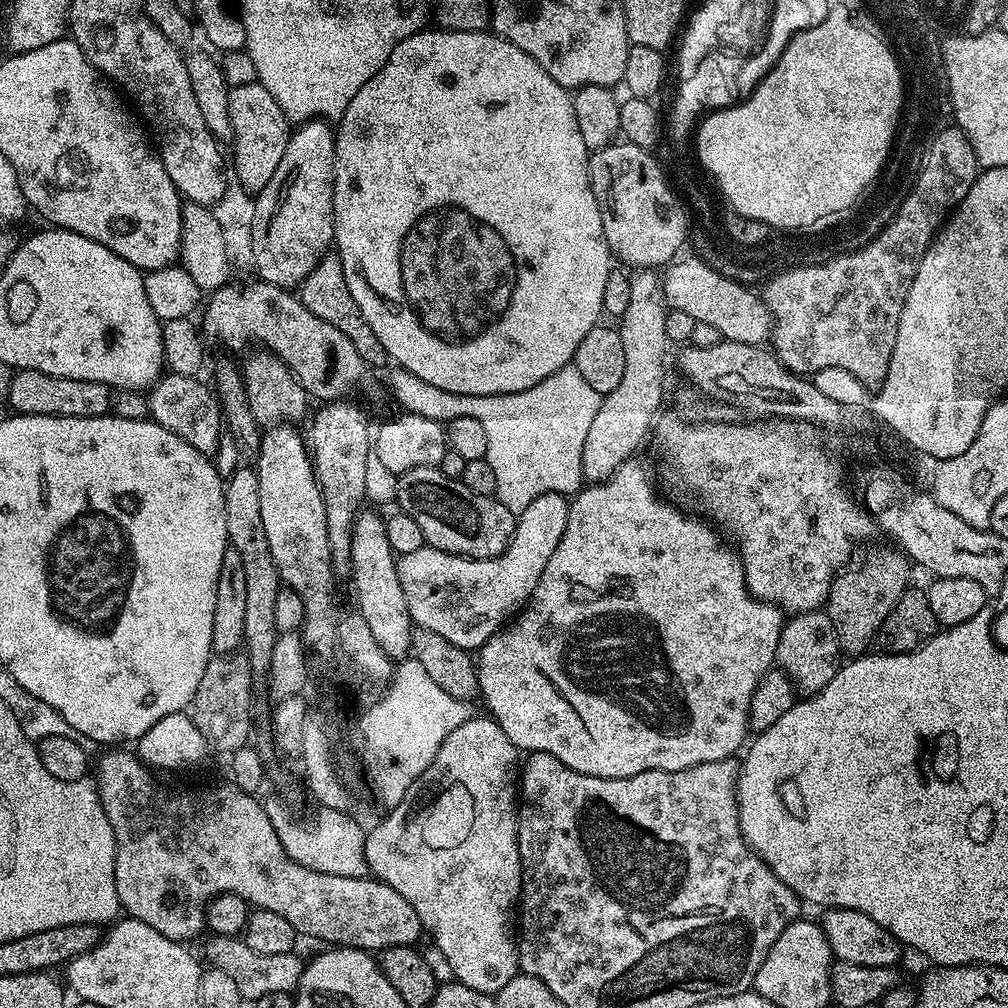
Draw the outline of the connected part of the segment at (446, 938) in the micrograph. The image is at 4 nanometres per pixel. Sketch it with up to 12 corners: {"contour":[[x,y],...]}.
{"contour":[[473,715],[365,835],[459,983],[518,974],[518,749]]}

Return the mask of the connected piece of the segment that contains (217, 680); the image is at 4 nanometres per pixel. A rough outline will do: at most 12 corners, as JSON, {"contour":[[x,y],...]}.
{"contour":[[243,650],[209,659],[190,705],[209,747],[249,743]]}

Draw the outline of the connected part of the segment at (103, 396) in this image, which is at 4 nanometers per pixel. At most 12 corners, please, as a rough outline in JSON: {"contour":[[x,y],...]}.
{"contour":[[13,371],[7,407],[22,416],[113,411],[102,382]]}

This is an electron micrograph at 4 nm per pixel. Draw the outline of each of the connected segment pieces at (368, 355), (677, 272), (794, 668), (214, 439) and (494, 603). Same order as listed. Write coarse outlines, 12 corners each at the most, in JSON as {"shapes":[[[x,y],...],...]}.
{"shapes":[[[329,254],[298,286],[301,302],[342,330],[365,365],[389,363],[387,350]],[[700,258],[662,276],[669,309],[723,339],[763,345],[772,315],[759,295]],[[827,611],[793,615],[780,629],[776,664],[804,694],[842,666]],[[168,372],[147,389],[148,413],[215,457],[226,419],[203,379]],[[569,497],[536,498],[495,560],[399,557],[413,625],[479,650],[529,603]]]}

